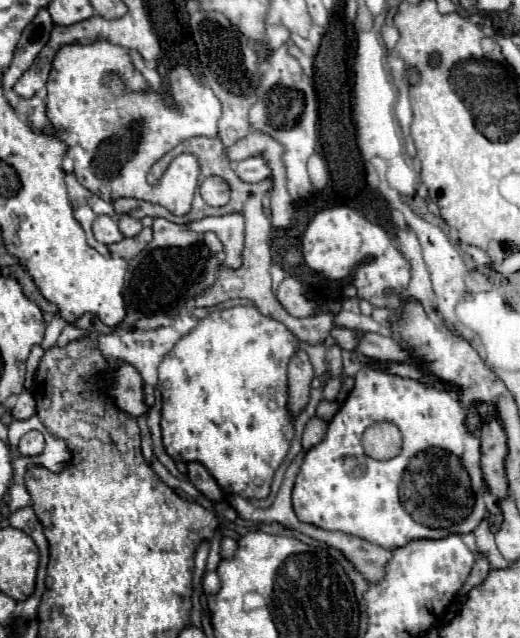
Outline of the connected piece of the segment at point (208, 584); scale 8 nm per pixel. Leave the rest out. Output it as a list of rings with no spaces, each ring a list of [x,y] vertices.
[[[206,572],[204,574],[204,592],[206,594],[216,594],[220,588],[220,578],[216,572]]]

